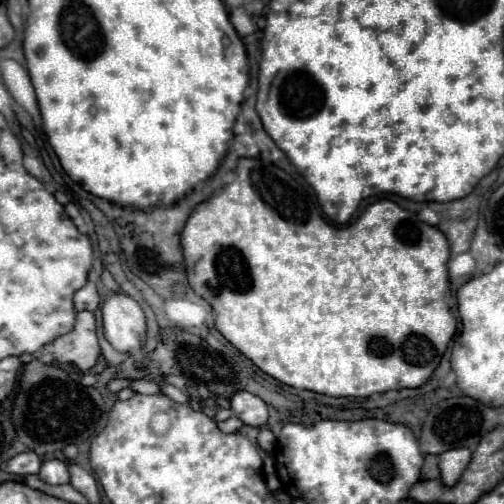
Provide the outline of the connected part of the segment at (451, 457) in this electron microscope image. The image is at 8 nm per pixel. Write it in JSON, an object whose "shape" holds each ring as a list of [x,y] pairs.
{"shape":[[[465,447],[451,449],[439,455],[439,471],[441,471],[439,481],[447,483],[447,487],[453,487],[459,481],[465,467],[469,465],[469,459],[471,459],[471,451]]]}

